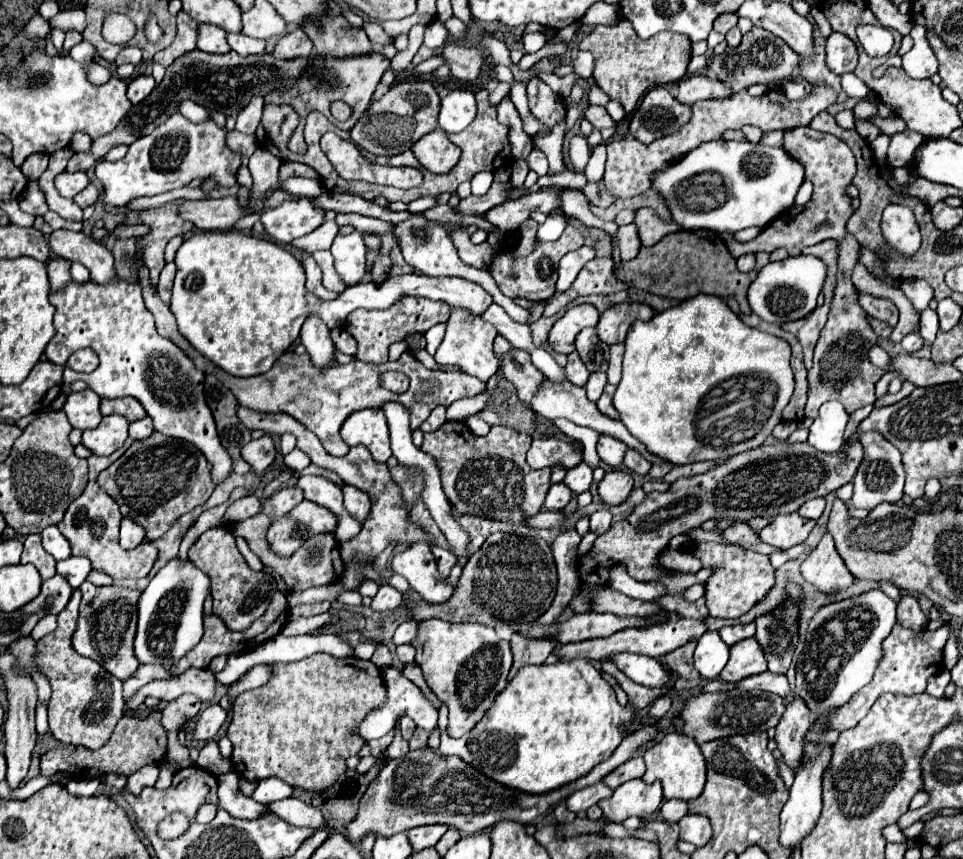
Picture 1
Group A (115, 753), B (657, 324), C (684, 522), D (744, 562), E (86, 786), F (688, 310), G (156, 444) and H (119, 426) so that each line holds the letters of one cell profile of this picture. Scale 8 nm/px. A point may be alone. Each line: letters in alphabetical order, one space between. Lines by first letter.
A
B F
C
D
E
G
H

